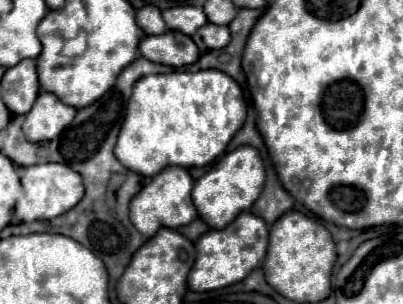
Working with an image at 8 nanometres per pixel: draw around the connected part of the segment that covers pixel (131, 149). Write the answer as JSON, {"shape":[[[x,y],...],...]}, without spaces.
{"shape":[[[219,70],[143,76],[133,86],[133,94],[129,98],[127,114],[115,146],[115,156],[125,168],[141,176],[155,176],[165,166],[183,166],[183,168],[207,166],[225,152],[229,140],[245,124],[245,116],[247,116],[247,106],[239,84]]]}

